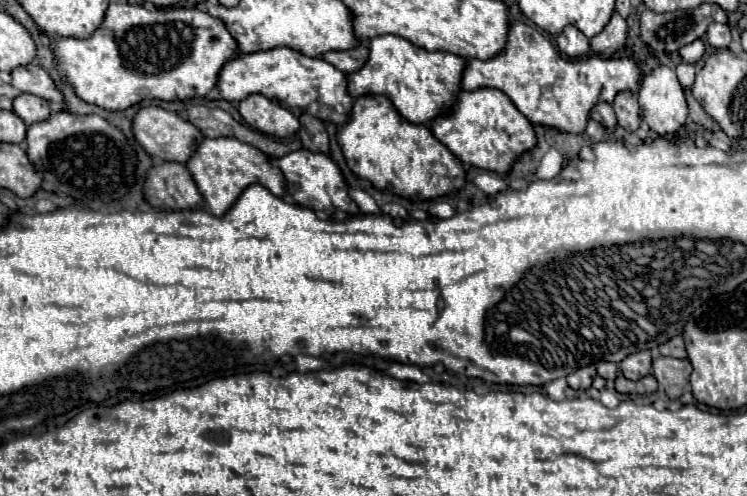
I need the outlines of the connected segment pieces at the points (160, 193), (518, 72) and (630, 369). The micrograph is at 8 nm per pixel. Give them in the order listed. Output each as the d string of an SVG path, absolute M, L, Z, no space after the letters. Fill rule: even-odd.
M183 163L153 165L143 183L143 195L151 207L159 209L199 209L203 197Z
M511 21L505 49L493 59L467 59L461 89L475 91L477 87L495 87L503 91L511 103L531 121L539 125L549 125L559 131L583 133L591 107L601 101L613 103L615 93L629 89L639 91L641 71L631 59L599 59L597 55L587 59L565 59L551 45L549 39L521 23Z
M639 351L639 353L633 353L629 357L625 357L621 363L619 363L623 375L631 381L637 381L645 375L651 373L651 353L649 351Z

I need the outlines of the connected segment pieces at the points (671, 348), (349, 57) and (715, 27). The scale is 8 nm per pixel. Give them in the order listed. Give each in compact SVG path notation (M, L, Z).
M681 335L669 339L669 341L663 343L659 349L661 349L661 355L669 355L669 357L677 357L677 359L685 359L685 357L687 357L685 343L683 343L683 337L681 337Z
M357 45L347 51L329 51L329 53L319 55L319 59L331 63L343 73L353 73L361 69L361 65L367 61L367 45Z
M711 23L707 29L707 43L715 49L727 49L731 43L731 31L727 25Z

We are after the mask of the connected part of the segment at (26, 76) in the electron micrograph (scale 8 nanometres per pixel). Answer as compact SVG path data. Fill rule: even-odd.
M33 61L25 67L21 65L19 69L11 71L11 87L19 89L21 93L31 93L31 95L43 97L49 103L59 103L63 99L61 93L55 89L55 83L49 77L49 73Z

